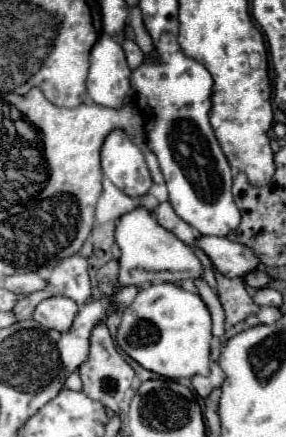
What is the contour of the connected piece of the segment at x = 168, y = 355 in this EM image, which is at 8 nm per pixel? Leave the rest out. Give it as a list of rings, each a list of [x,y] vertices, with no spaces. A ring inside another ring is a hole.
[[[152,284],[150,288],[142,288],[136,302],[124,310],[122,324],[118,328],[116,342],[118,346],[130,354],[140,366],[152,370],[164,378],[192,378],[196,374],[210,372],[210,340],[212,340],[212,318],[198,294],[192,294],[178,284]],[[148,322],[148,328],[142,324]]]

